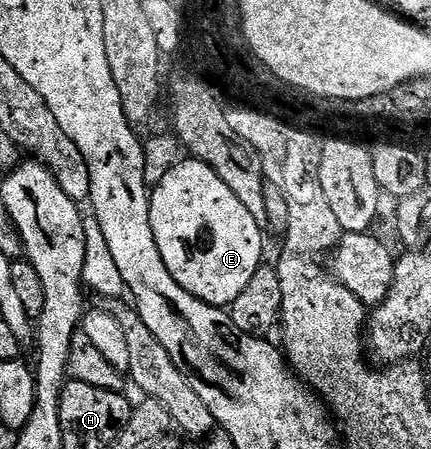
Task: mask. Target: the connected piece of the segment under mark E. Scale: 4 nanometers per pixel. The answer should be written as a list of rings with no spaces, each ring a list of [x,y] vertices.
[[[194,157],[170,167],[150,192],[149,221],[173,281],[214,307],[230,308],[264,262],[263,230],[209,165]]]

